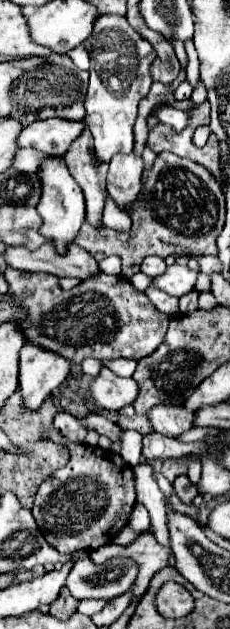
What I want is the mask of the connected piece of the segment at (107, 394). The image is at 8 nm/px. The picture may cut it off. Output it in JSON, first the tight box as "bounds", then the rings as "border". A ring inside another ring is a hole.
{"bounds":[90,369,138,411],"border":[[[104,369],[90,389],[90,399],[106,411],[120,411],[126,405],[132,405],[138,397],[138,383],[130,377],[118,377],[110,369]]]}

